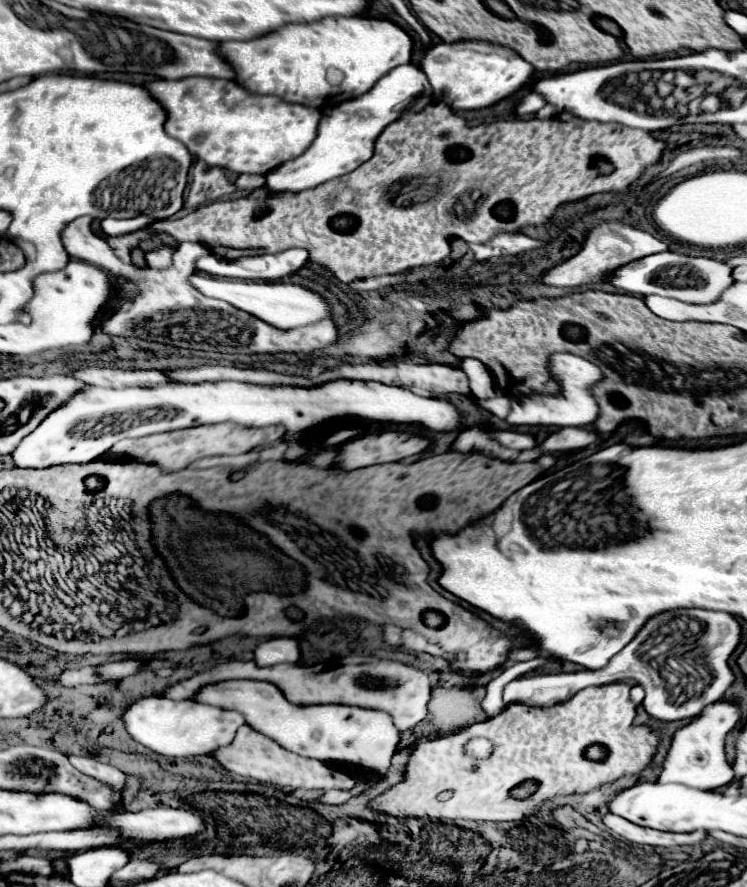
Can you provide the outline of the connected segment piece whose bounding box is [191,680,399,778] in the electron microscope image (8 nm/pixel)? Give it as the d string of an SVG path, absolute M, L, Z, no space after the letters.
M223 680L215 684L205 684L191 696L191 700L199 704L217 706L223 710L241 712L245 722L253 730L277 740L277 744L299 756L315 758L329 764L339 762L359 766L377 778L383 778L389 770L391 758L397 752L399 744L399 732L397 728L393 728L393 722L389 720L389 716L385 716L385 712L345 706L295 708L271 682Z

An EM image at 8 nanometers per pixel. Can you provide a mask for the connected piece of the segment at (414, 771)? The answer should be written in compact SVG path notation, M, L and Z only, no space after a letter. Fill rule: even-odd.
M625 682L583 688L575 696L571 696L571 700L549 708L509 704L497 716L483 722L475 722L457 734L417 742L403 770L403 780L385 790L375 800L371 800L369 808L373 812L397 818L429 818L429 820L443 818L443 820L475 820L475 822L521 822L525 818L537 816L541 812L541 806L557 796L585 794L597 790L627 774L639 774L651 764L651 758L661 744L661 730L652 730L646 725L634 726L633 720L637 716L635 708L637 706L629 698L629 684ZM475 736L483 736L495 744L491 758L481 762L477 770L473 770L473 766L469 766L469 758L463 756L463 744ZM591 744L605 746L607 754L603 760L595 762L585 758L585 748ZM527 780L537 786L535 794L531 794L525 800L513 798L509 792ZM441 792L453 792L453 796L445 800Z

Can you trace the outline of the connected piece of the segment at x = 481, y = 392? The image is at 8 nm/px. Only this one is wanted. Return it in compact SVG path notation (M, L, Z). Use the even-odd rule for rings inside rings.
M465 358L461 362L461 370L469 378L469 394L471 394L471 398L487 400L487 398L493 398L493 396L501 394L499 390L495 390L491 372L481 362L477 362L473 358Z

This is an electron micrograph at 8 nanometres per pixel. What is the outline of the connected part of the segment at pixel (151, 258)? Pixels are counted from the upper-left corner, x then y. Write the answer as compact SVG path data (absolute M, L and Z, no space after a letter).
M159 246L157 250L145 254L145 260L147 260L147 264L151 264L155 268L165 268L165 264L169 264L169 260L171 260L171 252L175 252L173 246Z

